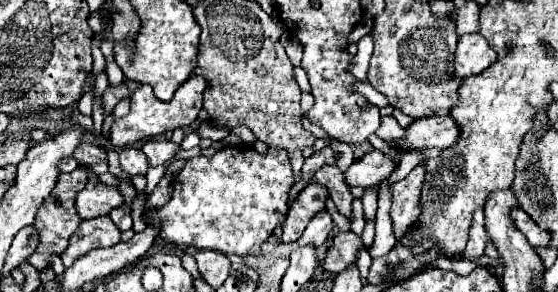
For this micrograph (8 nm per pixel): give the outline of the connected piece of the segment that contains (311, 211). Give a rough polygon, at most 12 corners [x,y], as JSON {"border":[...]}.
{"border":[[308,183],[284,219],[284,243],[296,241],[308,221],[326,211],[328,187]]}

